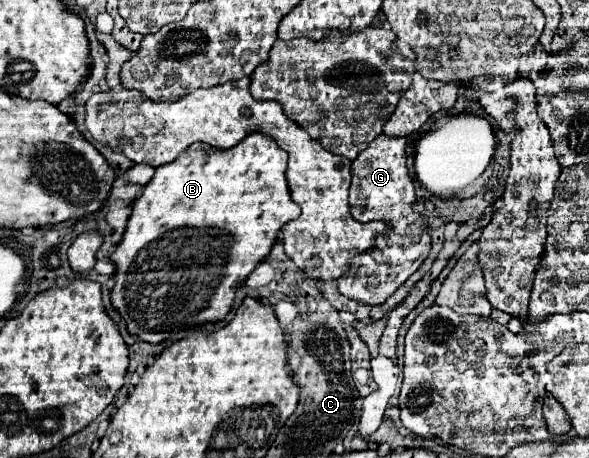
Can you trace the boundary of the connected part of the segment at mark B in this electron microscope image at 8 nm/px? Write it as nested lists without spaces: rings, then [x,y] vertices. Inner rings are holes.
[[[260,133],[246,135],[236,147],[230,147],[228,151],[216,151],[216,147],[204,147],[200,143],[192,143],[192,147],[188,147],[188,151],[176,157],[172,163],[156,167],[154,177],[150,179],[148,185],[144,185],[142,197],[138,197],[132,205],[132,213],[130,213],[124,237],[116,245],[114,253],[110,255],[112,263],[116,265],[116,285],[112,287],[112,305],[120,311],[122,319],[126,321],[128,331],[148,343],[166,341],[170,333],[186,329],[186,327],[202,325],[208,321],[222,321],[234,303],[236,289],[246,281],[250,271],[268,257],[280,227],[286,221],[296,219],[298,215],[300,215],[300,205],[292,201],[290,191],[288,191],[288,181],[286,181],[286,151],[280,149],[270,135],[260,135]]]

